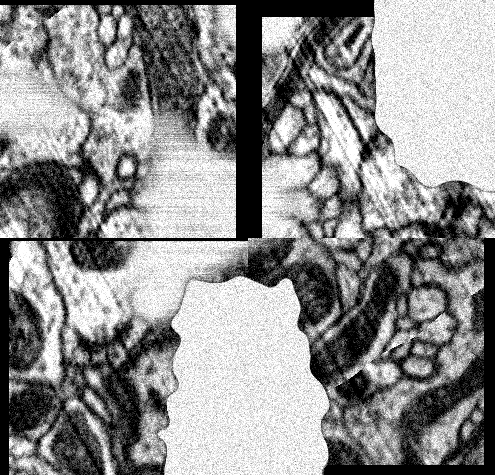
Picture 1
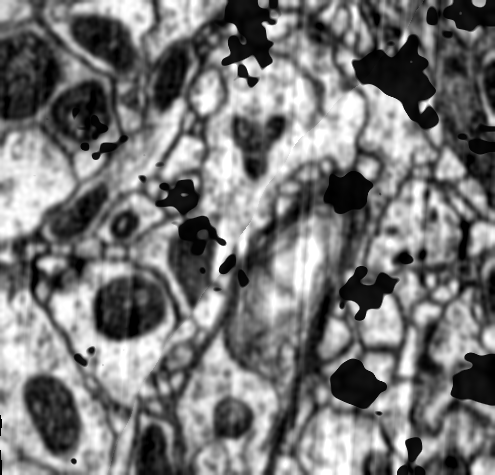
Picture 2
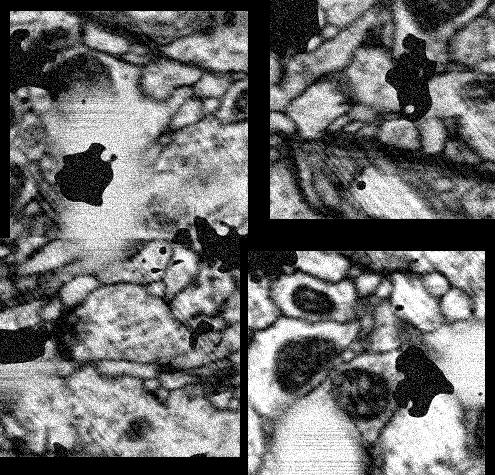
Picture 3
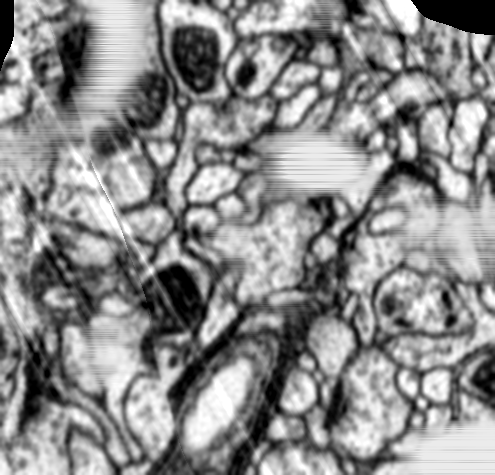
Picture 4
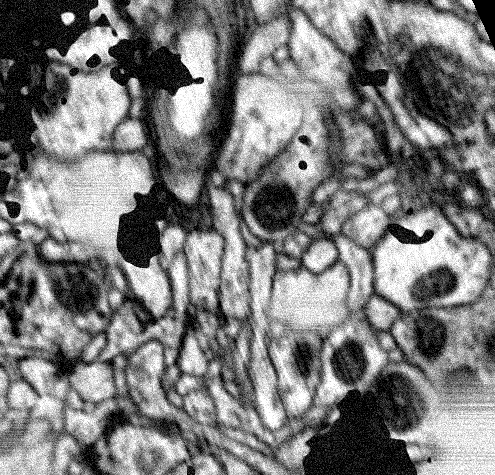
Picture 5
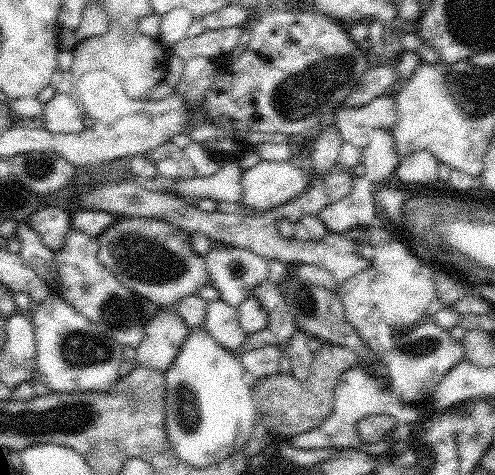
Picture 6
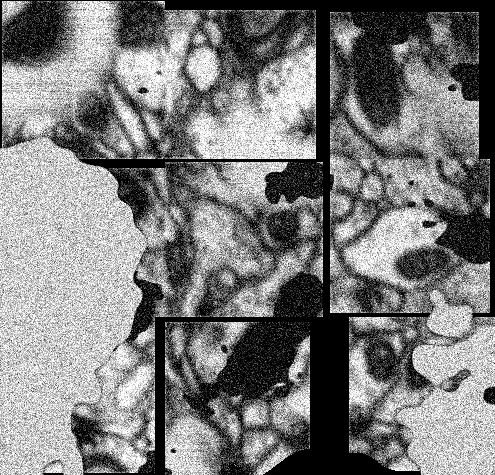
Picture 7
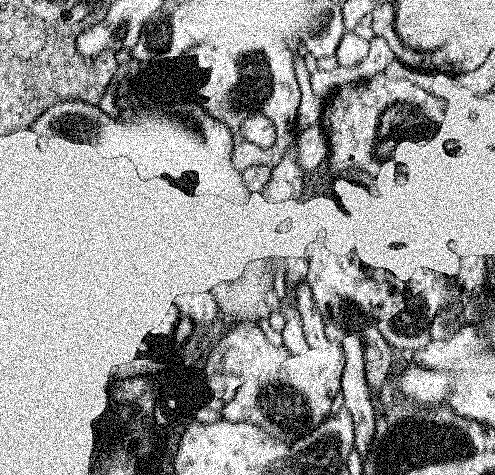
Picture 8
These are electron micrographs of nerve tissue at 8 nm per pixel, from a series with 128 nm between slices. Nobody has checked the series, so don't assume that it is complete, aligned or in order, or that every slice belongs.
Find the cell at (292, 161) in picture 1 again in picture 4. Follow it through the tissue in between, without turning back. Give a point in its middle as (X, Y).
(369, 413)

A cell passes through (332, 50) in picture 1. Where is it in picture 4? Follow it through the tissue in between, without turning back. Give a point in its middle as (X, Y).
(407, 302)

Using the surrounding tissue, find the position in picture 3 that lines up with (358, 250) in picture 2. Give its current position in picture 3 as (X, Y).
(275, 114)

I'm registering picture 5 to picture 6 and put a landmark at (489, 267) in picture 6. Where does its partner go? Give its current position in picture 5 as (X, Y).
(218, 37)

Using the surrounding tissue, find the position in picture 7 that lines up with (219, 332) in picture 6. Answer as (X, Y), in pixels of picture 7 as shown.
(355, 239)

